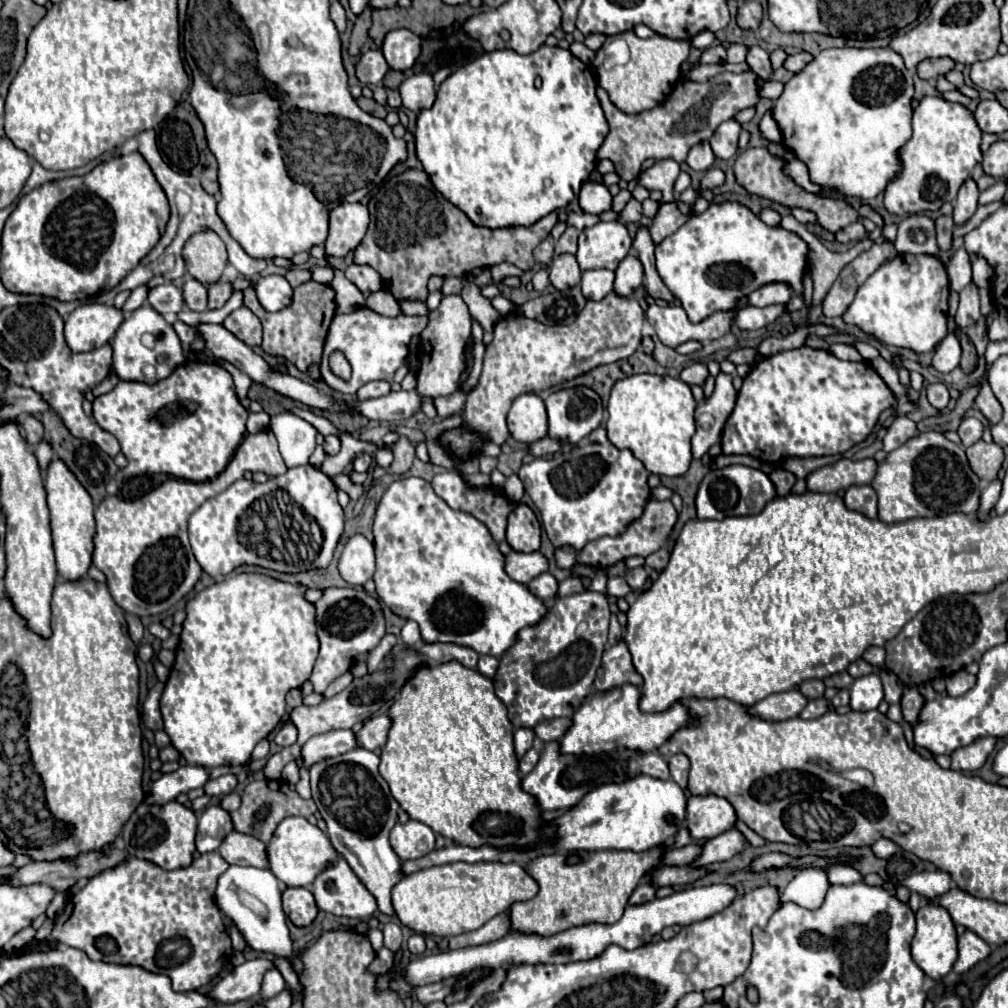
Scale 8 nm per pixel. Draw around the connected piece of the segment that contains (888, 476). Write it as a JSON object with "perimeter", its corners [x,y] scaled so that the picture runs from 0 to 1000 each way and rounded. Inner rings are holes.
{"perimeter":[[[929,428],[913,430],[889,447],[881,449],[881,453],[871,461],[865,483],[871,489],[871,515],[875,519],[891,519],[907,513],[929,513],[950,507],[966,511],[972,497],[972,475],[962,465],[956,443],[940,438]]]}

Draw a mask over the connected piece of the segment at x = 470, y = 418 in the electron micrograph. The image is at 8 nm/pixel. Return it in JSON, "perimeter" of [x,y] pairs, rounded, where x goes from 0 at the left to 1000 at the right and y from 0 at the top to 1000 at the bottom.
{"perimeter":[[[611,291],[601,293],[597,299],[583,299],[565,324],[544,324],[516,311],[500,313],[490,324],[490,338],[482,344],[476,378],[462,396],[460,422],[484,430],[492,441],[498,441],[505,433],[502,412],[514,392],[528,390],[530,386],[546,386],[593,362],[623,356],[635,342],[637,320],[639,309],[635,301],[629,295]]]}

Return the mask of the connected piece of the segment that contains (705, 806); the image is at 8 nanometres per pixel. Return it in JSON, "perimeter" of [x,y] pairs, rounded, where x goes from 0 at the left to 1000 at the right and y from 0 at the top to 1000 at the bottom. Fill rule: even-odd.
{"perimeter":[[[687,789],[681,801],[681,816],[685,830],[690,834],[702,834],[730,816],[728,801],[712,789]]]}

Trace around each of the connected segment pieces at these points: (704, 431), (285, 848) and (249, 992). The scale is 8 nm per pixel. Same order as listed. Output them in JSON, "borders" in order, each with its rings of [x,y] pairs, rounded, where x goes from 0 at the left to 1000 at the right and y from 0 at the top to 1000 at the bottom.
{"borders":[[[[712,370],[706,392],[690,404],[690,430],[687,434],[687,451],[694,455],[708,439],[714,439],[716,426],[730,398],[730,386],[726,384],[726,372]]],[[[302,811],[282,813],[266,836],[268,864],[284,880],[306,880],[313,872],[313,868],[317,868],[317,864],[331,858],[333,852],[335,852],[335,844],[329,840],[325,828],[317,824],[313,818],[306,816]]],[[[250,951],[232,959],[224,969],[220,969],[204,987],[212,995],[236,995],[258,985],[258,973],[266,961],[270,961],[268,951]]]]}

